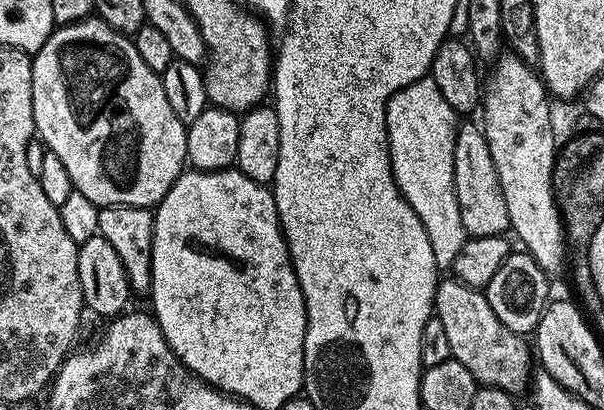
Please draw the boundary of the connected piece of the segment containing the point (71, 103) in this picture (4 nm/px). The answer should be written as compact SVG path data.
M97 18L77 20L74 24L64 24L55 27L50 36L44 42L39 52L33 53L32 59L32 114L34 115L34 131L40 137L43 145L60 162L64 162L64 170L68 170L68 178L72 178L74 191L84 194L84 198L92 198L92 202L99 208L116 206L136 206L137 208L153 209L172 190L176 178L187 167L186 158L186 129L187 125L176 118L172 105L168 102L168 94L164 94L164 86L159 73L148 70L147 64L142 61L140 54L136 54L136 46L133 39L123 36L122 33L112 30L104 21Z

